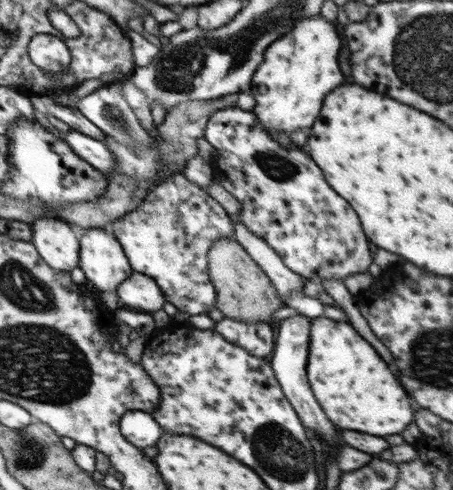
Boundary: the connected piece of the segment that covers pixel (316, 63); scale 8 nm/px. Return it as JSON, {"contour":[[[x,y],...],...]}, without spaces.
{"contour":[[[316,16],[299,20],[290,34],[286,33],[278,42],[274,41],[266,48],[262,64],[254,73],[250,90],[256,100],[252,111],[270,136],[280,131],[290,134],[314,124],[326,94],[344,82],[338,68],[340,46],[342,40],[336,26],[323,16]]]}

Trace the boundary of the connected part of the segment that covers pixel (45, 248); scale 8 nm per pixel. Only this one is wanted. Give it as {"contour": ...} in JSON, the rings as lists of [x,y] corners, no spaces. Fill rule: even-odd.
{"contour":[[[38,218],[32,222],[31,244],[52,268],[71,272],[79,266],[80,242],[66,221]]]}

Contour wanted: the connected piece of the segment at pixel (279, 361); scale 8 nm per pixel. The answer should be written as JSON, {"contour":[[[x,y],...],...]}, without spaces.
{"contour":[[[293,315],[291,318],[283,320],[277,331],[278,336],[276,336],[270,364],[275,372],[275,377],[278,379],[285,397],[294,407],[301,423],[306,428],[311,428],[316,431],[318,436],[322,436],[328,444],[336,444],[336,436],[338,436],[338,434],[336,434],[336,428],[334,428],[334,424],[326,418],[326,414],[322,412],[322,408],[318,406],[318,402],[316,402],[316,398],[314,398],[314,394],[312,394],[312,390],[310,390],[308,378],[306,378],[310,329],[311,319],[309,317],[303,315]]]}

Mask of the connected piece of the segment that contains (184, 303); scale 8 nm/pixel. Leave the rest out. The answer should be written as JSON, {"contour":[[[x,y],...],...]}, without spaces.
{"contour":[[[182,173],[170,175],[165,181],[151,188],[140,206],[124,217],[113,221],[114,236],[122,246],[133,271],[153,278],[165,294],[165,302],[188,316],[208,314],[214,306],[216,291],[209,275],[208,253],[218,239],[234,236],[232,216],[213,200],[205,190],[192,184]]]}

